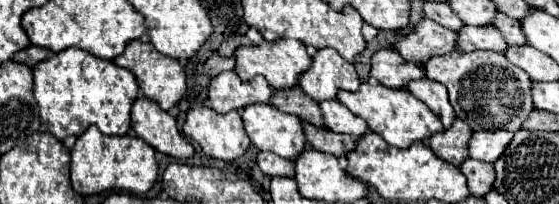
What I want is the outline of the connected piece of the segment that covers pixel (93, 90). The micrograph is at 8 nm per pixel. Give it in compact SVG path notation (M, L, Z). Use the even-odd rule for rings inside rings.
M67 48L33 66L33 78L33 94L39 104L41 122L55 138L81 136L89 126L97 126L103 134L111 136L123 136L131 128L131 106L139 86L135 74L127 68L81 48Z

